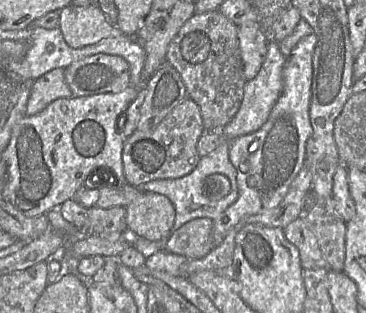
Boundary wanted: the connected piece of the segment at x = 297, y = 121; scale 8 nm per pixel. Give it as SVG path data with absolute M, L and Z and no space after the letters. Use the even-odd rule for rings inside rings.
M312 33L302 38L291 50L283 68L283 90L274 104L267 121L252 134L242 135L230 142L229 159L236 169L238 198L213 223L214 246L244 217L275 208L283 200L288 189L305 164L306 142L312 134L309 117L312 83L312 55L316 36ZM247 159L249 171L242 172L240 163Z

